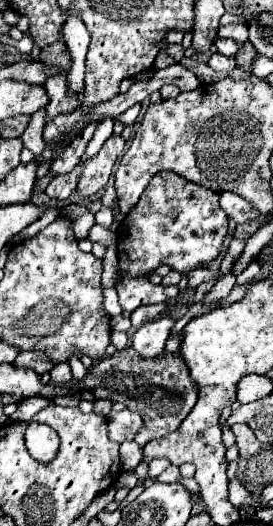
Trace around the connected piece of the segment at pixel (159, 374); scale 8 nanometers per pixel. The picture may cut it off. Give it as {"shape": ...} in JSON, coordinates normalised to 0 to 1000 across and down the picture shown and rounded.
{"shape":[[[454,662],[418,677],[366,684],[352,700],[330,700],[308,715],[308,738],[352,745],[352,757],[447,764],[527,795],[527,814],[491,833],[513,848],[557,833],[593,833],[637,821],[696,787],[725,757],[725,738],[711,738],[711,726],[696,722],[681,692],[667,692],[667,677],[652,677],[652,669],[601,669],[564,684],[520,684],[484,662]]]}

